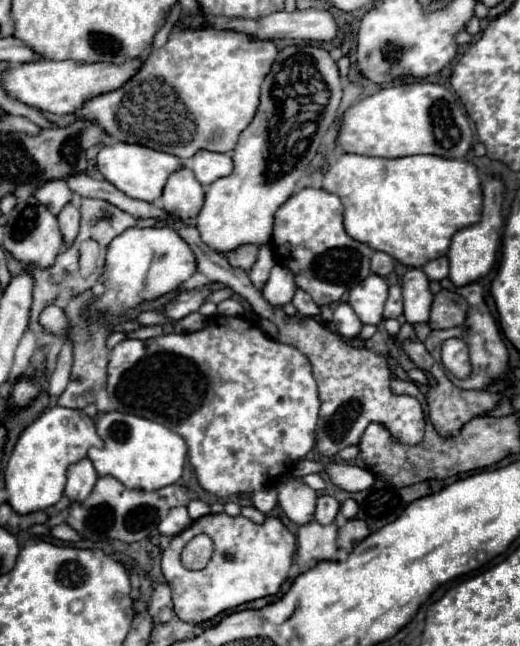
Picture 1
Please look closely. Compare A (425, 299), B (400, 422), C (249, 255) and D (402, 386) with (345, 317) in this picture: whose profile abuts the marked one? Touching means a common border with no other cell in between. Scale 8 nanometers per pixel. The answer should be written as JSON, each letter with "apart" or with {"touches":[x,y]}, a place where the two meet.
{"A":"apart","B":{"touches":[337,332]},"C":"apart","D":"apart"}

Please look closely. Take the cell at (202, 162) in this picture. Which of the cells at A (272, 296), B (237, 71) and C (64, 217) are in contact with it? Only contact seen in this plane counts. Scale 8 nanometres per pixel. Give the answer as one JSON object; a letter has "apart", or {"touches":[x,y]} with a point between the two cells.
{"A":"apart","B":{"touches":[209,150]},"C":"apart"}

